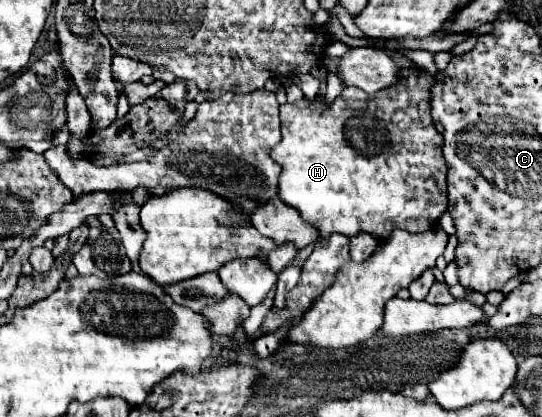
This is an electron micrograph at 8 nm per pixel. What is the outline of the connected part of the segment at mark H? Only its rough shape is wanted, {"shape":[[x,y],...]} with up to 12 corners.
{"shape":[[432,75],[280,107],[278,195],[384,241],[446,211]]}

